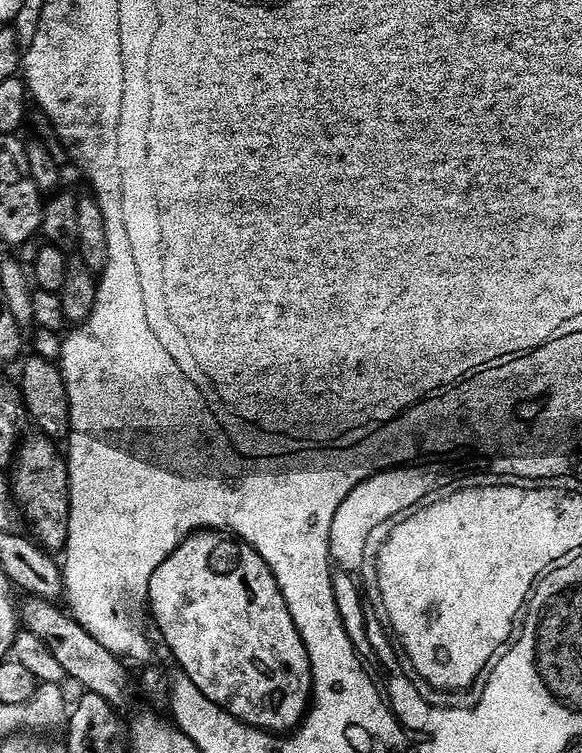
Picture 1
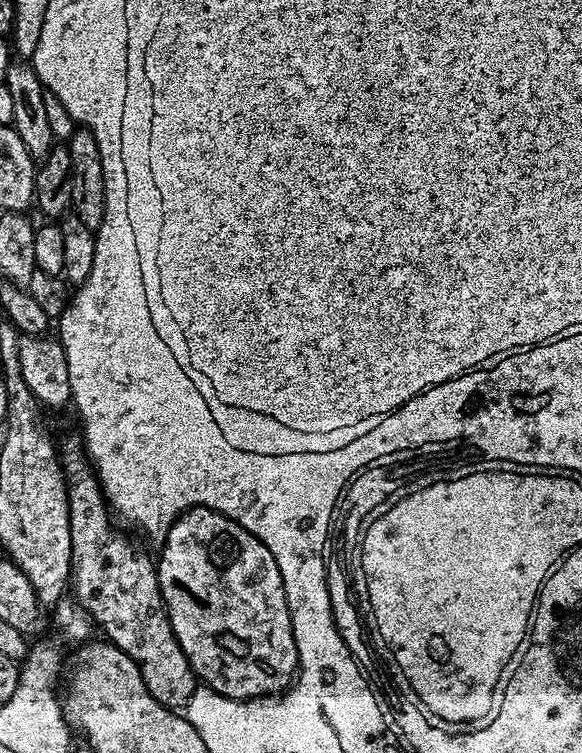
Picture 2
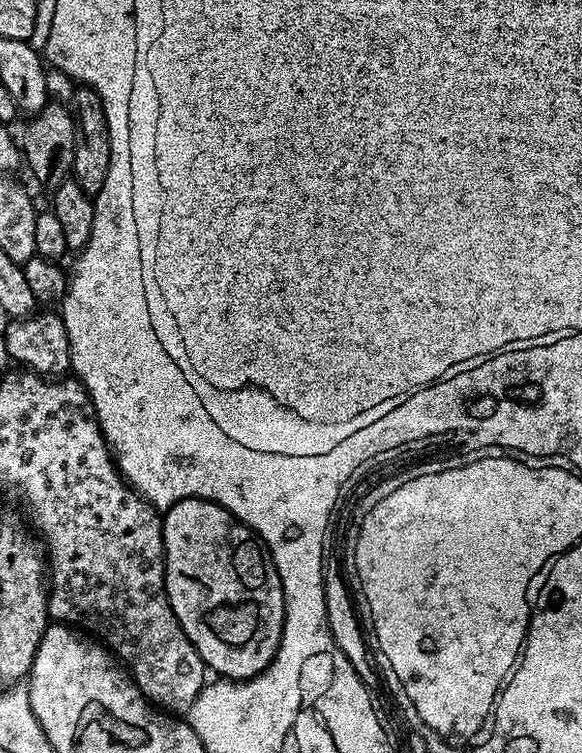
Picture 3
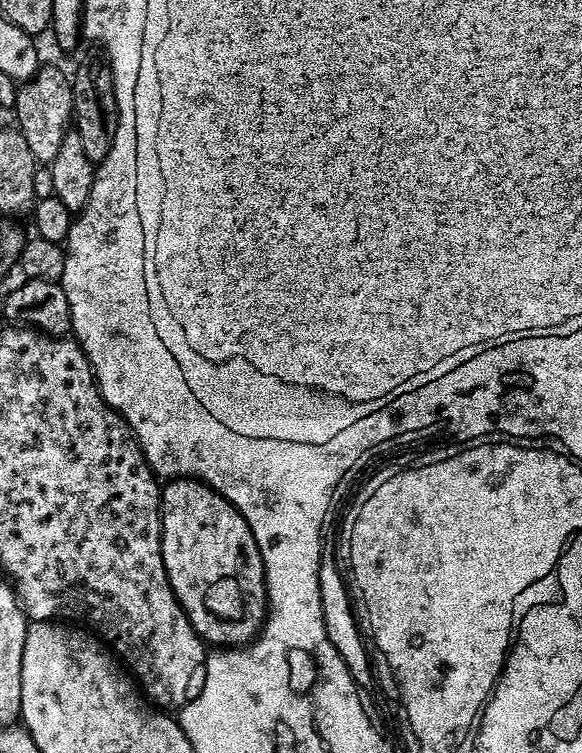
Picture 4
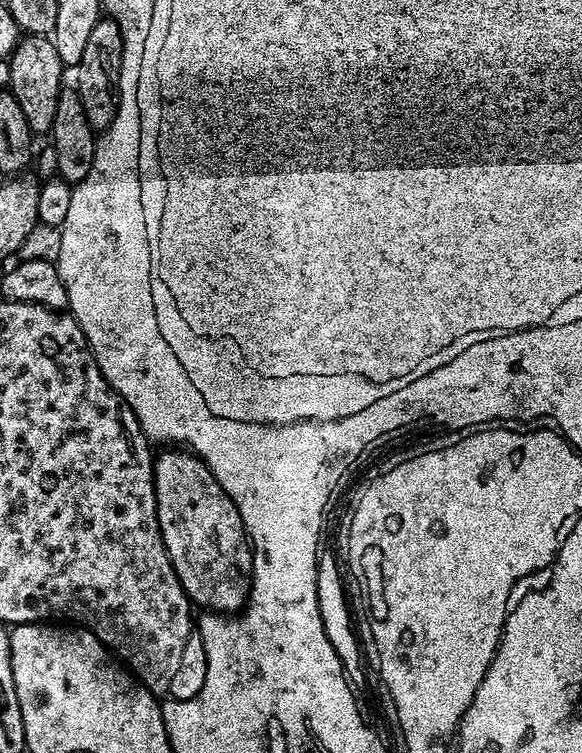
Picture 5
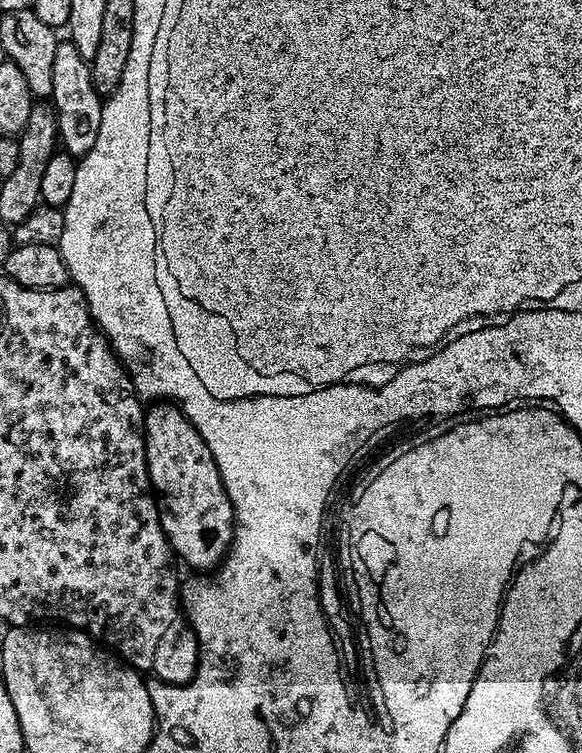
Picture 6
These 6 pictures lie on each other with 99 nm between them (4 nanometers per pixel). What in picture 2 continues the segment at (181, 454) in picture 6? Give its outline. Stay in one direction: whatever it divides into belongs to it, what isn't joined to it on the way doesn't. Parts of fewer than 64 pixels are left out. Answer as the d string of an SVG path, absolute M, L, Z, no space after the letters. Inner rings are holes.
M191 508L184 512L172 523L168 531L168 537L162 542L164 553L158 556L156 577L160 583L160 597L164 599L164 605L170 618L170 626L182 646L182 650L188 656L188 661L193 672L196 673L197 681L209 684L212 692L222 694L231 700L257 700L259 696L275 696L283 693L293 683L298 671L298 650L292 633L292 619L288 609L288 599L284 593L282 574L278 570L278 562L270 550L250 530L246 530L238 522L234 522L228 516L215 512L209 508Z

